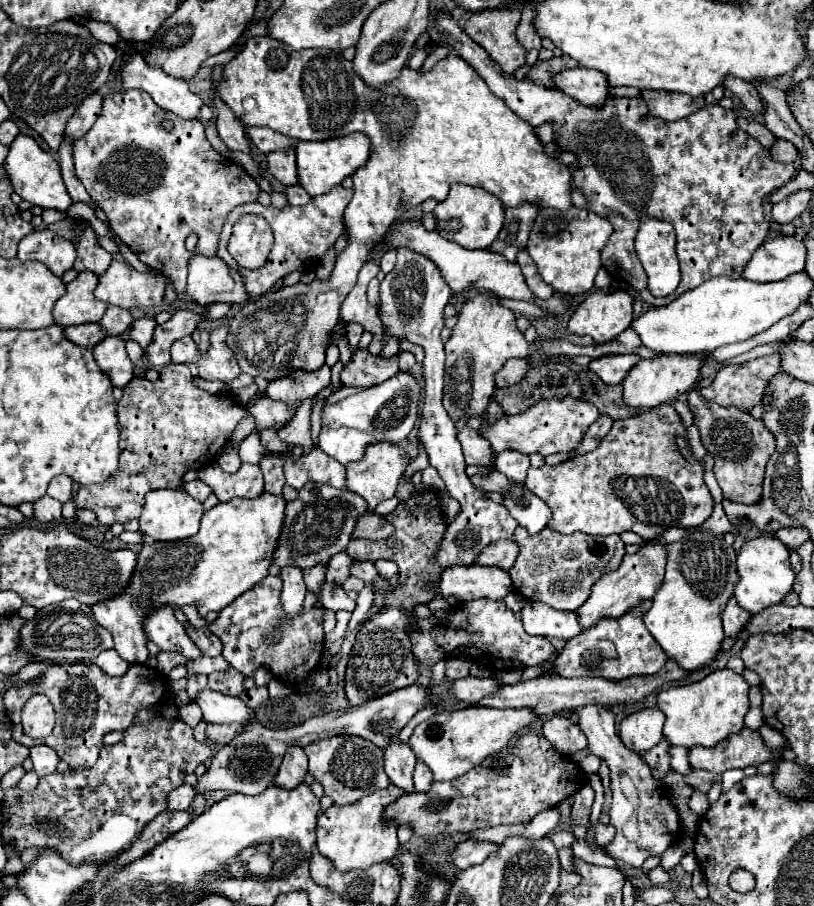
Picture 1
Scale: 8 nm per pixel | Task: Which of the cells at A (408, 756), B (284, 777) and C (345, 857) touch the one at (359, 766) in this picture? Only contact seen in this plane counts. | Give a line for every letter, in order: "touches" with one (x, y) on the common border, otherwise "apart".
A: touches (383, 767)
B: touches (307, 759)
C: touches (362, 797)

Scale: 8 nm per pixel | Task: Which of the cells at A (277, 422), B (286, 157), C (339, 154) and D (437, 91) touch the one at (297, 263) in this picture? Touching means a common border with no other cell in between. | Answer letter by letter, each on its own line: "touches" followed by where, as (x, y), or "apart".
A: apart
B: apart
C: touches (327, 192)
D: touches (344, 212)

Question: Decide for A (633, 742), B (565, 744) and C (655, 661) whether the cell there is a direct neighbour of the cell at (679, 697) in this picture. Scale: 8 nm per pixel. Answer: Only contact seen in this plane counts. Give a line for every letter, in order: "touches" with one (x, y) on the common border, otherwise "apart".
A: touches (664, 719)
B: apart
C: apart

